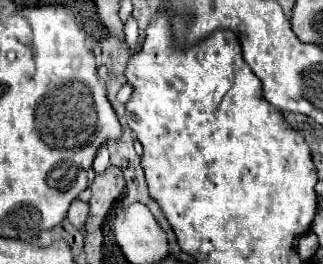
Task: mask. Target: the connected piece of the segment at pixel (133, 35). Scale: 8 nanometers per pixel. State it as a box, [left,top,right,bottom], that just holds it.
[124,18,138,54]

